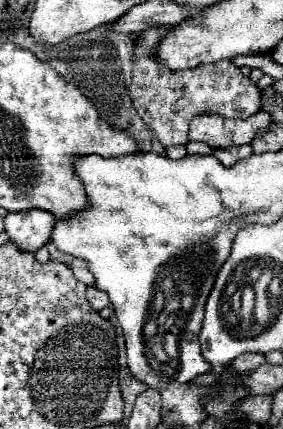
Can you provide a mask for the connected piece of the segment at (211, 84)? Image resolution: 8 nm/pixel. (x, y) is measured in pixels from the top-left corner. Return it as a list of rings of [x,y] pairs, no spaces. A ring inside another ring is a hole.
[[[148,25],[136,33],[134,55],[132,55],[132,103],[146,125],[156,133],[160,143],[168,149],[172,145],[188,143],[190,121],[198,115],[220,115],[228,119],[246,119],[260,111],[260,91],[258,87],[240,73],[230,61],[220,61],[212,65],[198,65],[194,69],[174,71],[166,67],[164,61],[156,59],[156,49],[164,35],[172,33],[174,25]]]

